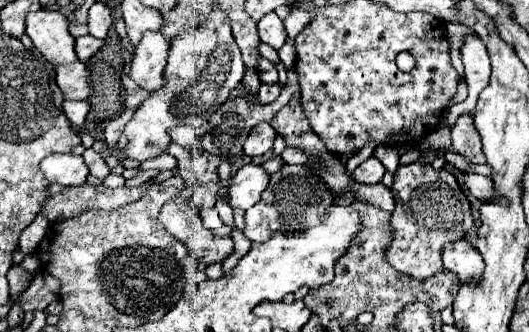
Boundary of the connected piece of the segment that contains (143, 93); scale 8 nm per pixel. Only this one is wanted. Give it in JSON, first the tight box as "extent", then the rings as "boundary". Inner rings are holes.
{"extent":[123,76,147,110],"boundary":[[[123,76],[123,86],[125,86],[125,90],[127,90],[127,96],[125,96],[125,106],[127,108],[133,108],[133,110],[137,110],[137,106],[147,98],[147,90],[143,90],[139,84],[135,84],[131,78],[127,78],[127,76]]]}

